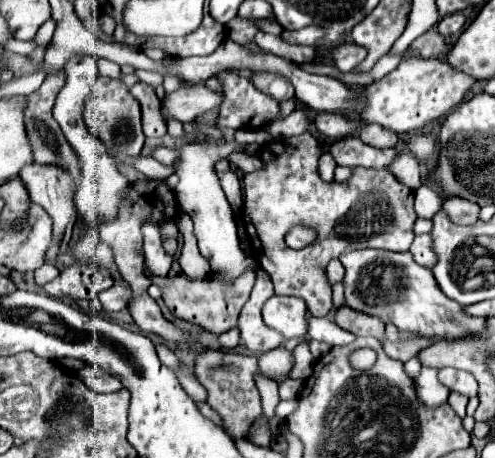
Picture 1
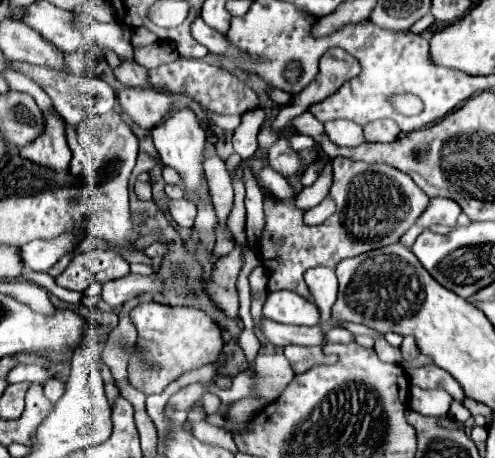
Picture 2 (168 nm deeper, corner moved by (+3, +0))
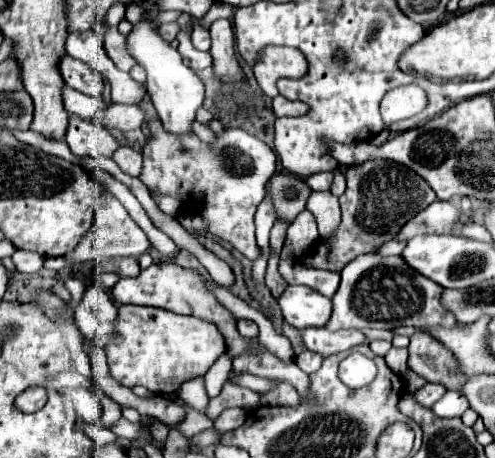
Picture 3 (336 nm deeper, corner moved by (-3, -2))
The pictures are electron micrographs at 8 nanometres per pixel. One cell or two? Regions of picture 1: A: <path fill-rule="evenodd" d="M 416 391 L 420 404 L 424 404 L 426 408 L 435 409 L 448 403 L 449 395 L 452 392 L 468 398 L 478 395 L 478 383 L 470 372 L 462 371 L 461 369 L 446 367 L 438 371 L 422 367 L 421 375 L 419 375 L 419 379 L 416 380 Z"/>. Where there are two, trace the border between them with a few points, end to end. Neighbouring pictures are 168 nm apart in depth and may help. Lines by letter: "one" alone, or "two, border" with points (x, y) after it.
A: two, border (438, 371), (437, 379), (450, 392)

